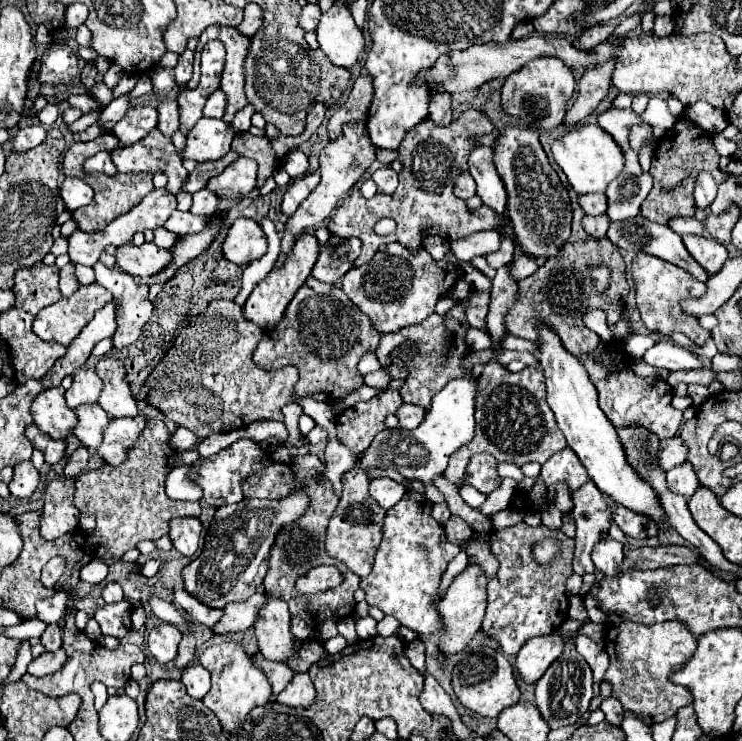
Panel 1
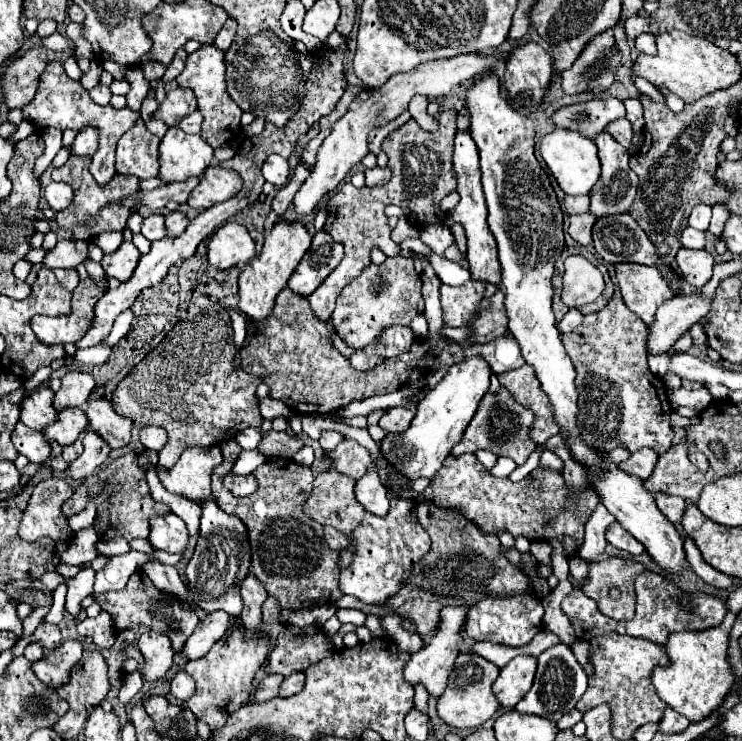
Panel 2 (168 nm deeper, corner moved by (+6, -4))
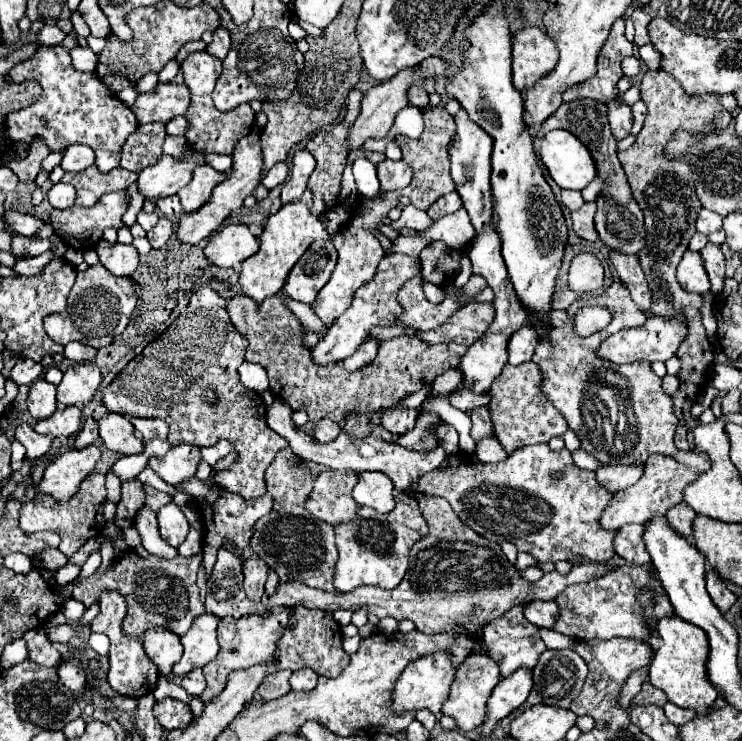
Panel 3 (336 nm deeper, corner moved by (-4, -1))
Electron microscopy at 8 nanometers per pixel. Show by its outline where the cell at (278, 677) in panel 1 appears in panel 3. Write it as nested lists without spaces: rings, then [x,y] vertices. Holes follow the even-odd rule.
[[[280,670],[280,672],[274,672],[274,674],[268,674],[260,688],[258,688],[258,694],[264,698],[264,700],[276,700],[284,694],[290,692],[290,684],[288,684],[288,678],[290,678],[290,670]]]

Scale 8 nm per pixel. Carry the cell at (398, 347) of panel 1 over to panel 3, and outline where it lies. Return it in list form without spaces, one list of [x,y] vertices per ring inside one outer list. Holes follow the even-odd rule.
[[[366,340],[358,346],[358,350],[344,360],[344,368],[348,372],[354,372],[354,370],[360,370],[364,364],[370,364],[374,358],[376,358],[376,352],[378,352],[378,342],[376,340]]]

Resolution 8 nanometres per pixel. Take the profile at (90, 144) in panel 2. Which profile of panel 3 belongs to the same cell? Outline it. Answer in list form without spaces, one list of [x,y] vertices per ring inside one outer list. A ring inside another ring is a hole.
[[[74,144],[74,146],[66,148],[64,158],[60,162],[60,168],[64,172],[80,172],[80,170],[92,166],[92,164],[94,164],[94,152],[92,152],[92,148]]]

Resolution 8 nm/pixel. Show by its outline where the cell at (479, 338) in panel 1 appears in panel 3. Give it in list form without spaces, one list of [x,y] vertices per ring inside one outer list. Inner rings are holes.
[[[534,326],[520,328],[510,338],[510,344],[508,344],[508,356],[510,356],[510,360],[508,362],[512,366],[528,362],[532,358],[532,352],[534,352],[536,344],[538,344],[538,330]]]

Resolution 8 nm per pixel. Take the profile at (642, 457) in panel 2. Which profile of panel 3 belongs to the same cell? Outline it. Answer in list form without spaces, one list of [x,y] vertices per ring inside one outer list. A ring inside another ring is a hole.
[[[600,466],[594,474],[598,484],[614,494],[632,486],[640,478],[640,472],[642,466]]]

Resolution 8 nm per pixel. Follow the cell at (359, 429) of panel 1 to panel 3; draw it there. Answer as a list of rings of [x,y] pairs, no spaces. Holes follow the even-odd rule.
[[[328,418],[318,420],[314,424],[314,440],[318,440],[318,442],[332,442],[332,440],[336,440],[338,434],[340,434],[340,426]]]

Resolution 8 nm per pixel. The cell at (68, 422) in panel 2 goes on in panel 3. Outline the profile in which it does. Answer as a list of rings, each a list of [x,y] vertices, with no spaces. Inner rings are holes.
[[[58,408],[52,416],[38,420],[34,430],[50,438],[70,438],[80,430],[80,408]]]

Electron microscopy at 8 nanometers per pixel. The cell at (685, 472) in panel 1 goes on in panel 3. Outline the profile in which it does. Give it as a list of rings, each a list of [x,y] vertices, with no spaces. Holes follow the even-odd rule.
[[[676,504],[676,508],[668,510],[666,518],[668,518],[668,526],[676,534],[688,538],[692,534],[692,520],[696,518],[696,512],[692,512],[692,508],[688,508],[686,504]]]

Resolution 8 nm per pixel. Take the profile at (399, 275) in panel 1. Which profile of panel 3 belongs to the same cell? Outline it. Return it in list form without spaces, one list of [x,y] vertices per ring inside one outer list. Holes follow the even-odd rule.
[[[386,254],[376,268],[376,276],[368,284],[364,284],[362,288],[356,290],[354,300],[348,306],[348,310],[340,318],[336,318],[336,322],[328,328],[328,332],[320,338],[318,344],[310,346],[312,362],[318,366],[342,362],[348,356],[352,356],[352,352],[356,352],[360,342],[364,342],[368,338],[368,330],[372,326],[394,324],[396,316],[400,316],[400,304],[396,304],[396,294],[398,294],[400,286],[406,280],[410,280],[412,276],[416,276],[418,272],[420,272],[418,258],[410,258],[406,254]]]

